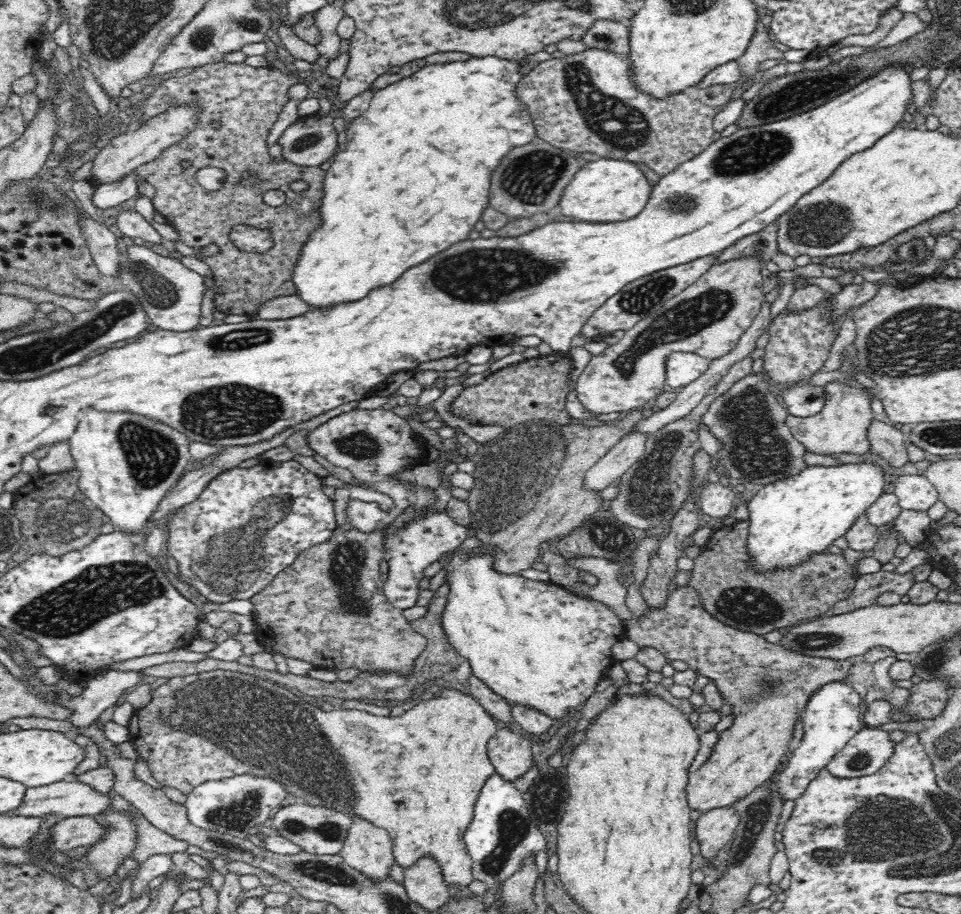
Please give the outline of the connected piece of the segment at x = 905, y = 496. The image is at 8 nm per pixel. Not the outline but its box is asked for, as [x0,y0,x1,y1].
[893,471,939,511]

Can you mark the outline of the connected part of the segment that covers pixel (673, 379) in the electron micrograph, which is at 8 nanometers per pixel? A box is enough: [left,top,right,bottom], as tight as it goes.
[665,352,711,388]

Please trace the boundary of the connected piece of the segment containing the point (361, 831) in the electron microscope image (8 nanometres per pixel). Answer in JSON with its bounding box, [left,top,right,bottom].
[340,815,395,882]

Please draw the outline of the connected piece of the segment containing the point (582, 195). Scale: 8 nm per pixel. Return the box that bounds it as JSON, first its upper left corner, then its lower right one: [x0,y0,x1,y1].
[560,159,651,223]

